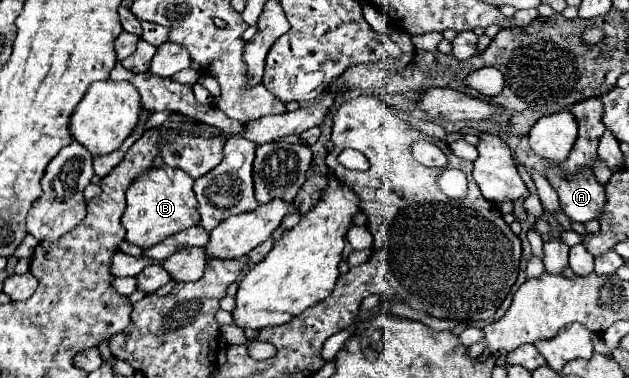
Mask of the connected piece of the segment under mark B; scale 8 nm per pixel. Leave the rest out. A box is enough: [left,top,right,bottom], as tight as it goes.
[121,165,199,249]

